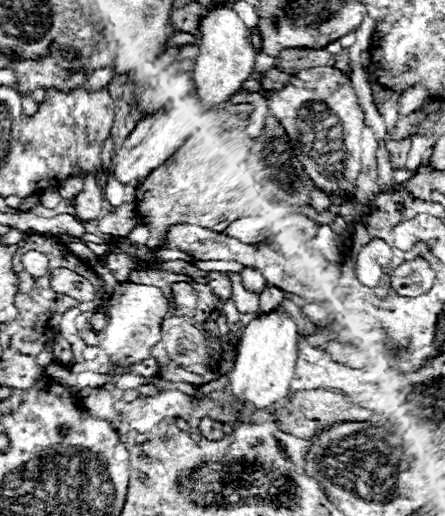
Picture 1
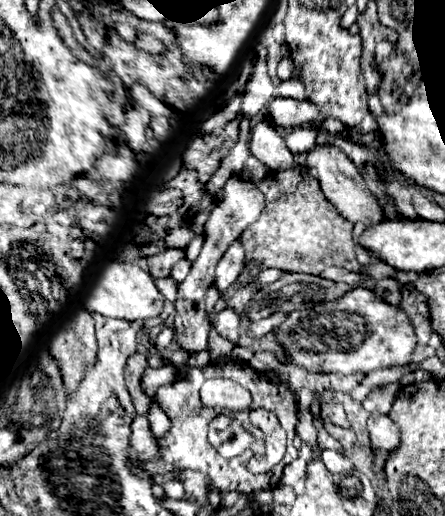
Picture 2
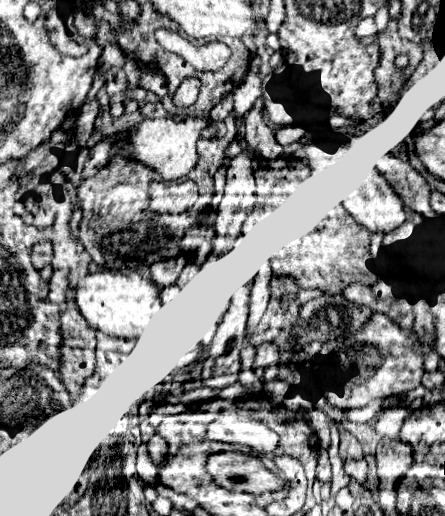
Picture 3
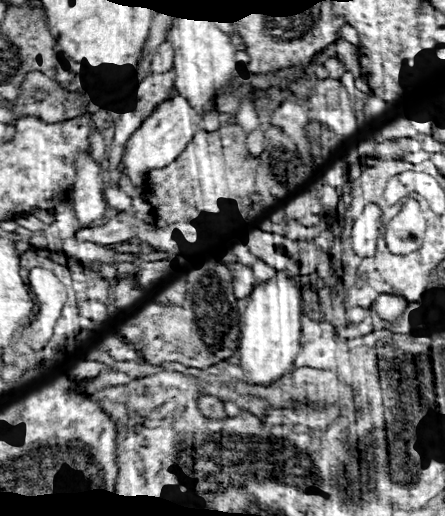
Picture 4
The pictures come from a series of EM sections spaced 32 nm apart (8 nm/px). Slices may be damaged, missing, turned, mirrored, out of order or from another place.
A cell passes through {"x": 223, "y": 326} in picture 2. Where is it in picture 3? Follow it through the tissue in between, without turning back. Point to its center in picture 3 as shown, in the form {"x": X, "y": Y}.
{"x": 266, "y": 365}

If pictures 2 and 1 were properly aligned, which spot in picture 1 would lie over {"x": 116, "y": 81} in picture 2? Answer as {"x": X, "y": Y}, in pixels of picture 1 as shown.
{"x": 34, "y": 379}

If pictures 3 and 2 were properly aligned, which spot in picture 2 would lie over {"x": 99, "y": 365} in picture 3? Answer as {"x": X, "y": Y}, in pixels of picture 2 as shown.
{"x": 99, "y": 347}

